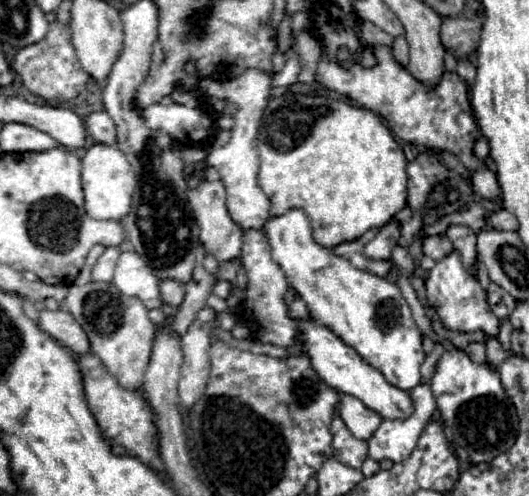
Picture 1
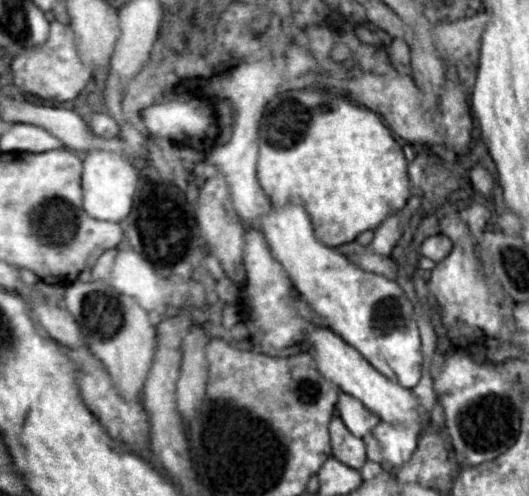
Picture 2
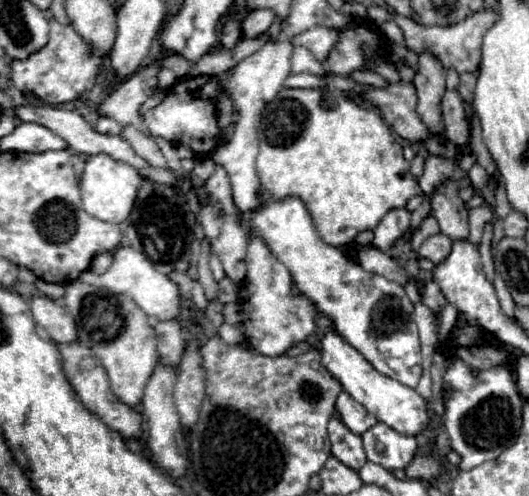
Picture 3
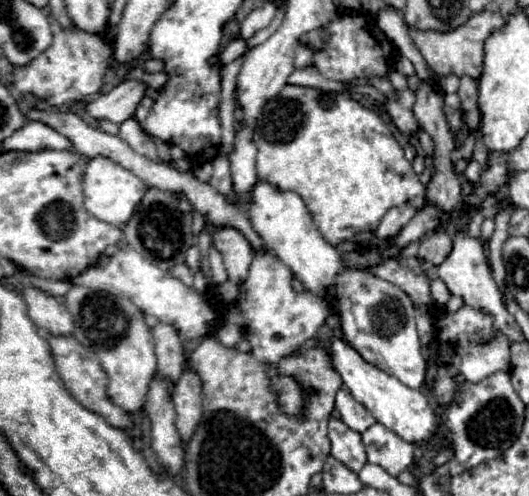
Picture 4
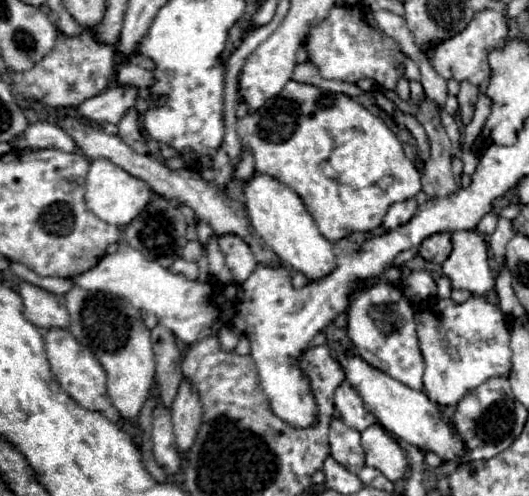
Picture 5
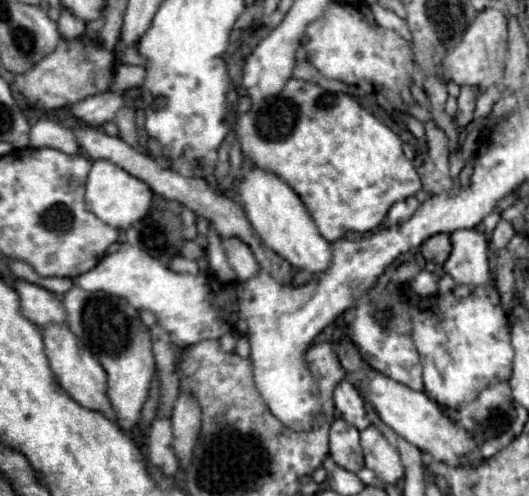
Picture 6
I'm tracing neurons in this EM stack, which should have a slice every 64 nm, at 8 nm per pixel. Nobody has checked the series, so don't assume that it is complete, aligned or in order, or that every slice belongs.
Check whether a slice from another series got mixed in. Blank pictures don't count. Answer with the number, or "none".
none

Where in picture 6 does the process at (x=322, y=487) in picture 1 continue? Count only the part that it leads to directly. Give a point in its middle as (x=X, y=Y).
(x=344, y=482)

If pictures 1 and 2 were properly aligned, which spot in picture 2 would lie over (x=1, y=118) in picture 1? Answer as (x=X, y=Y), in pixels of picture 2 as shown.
(x=1, y=118)

